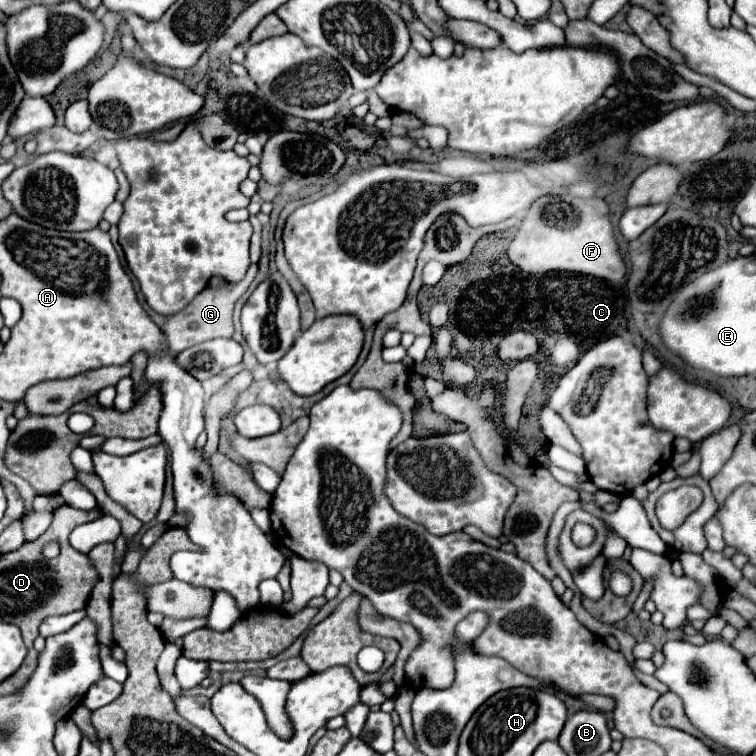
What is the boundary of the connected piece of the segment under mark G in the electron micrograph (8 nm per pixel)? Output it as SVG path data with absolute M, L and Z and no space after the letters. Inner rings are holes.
M245 274L243 280L239 282L229 282L225 280L225 288L205 288L203 292L199 292L199 296L185 308L181 310L177 316L161 316L157 312L153 312L141 298L141 304L145 308L145 312L153 318L153 322L157 326L163 328L165 340L167 340L167 352L171 356L177 356L179 352L183 352L185 348L191 348L195 344L201 344L205 340L213 340L213 338L231 338L233 336L233 304L235 300L249 288L249 284L255 280L257 274Z

